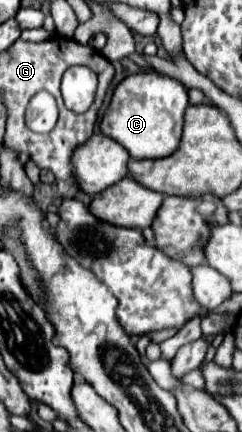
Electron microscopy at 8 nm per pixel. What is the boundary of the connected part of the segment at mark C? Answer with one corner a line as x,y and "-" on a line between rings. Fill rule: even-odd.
154,71
128,75
114,89
112,101
100,121
100,131
120,143
132,159
166,157
172,155
180,143
186,107
188,89
180,81

